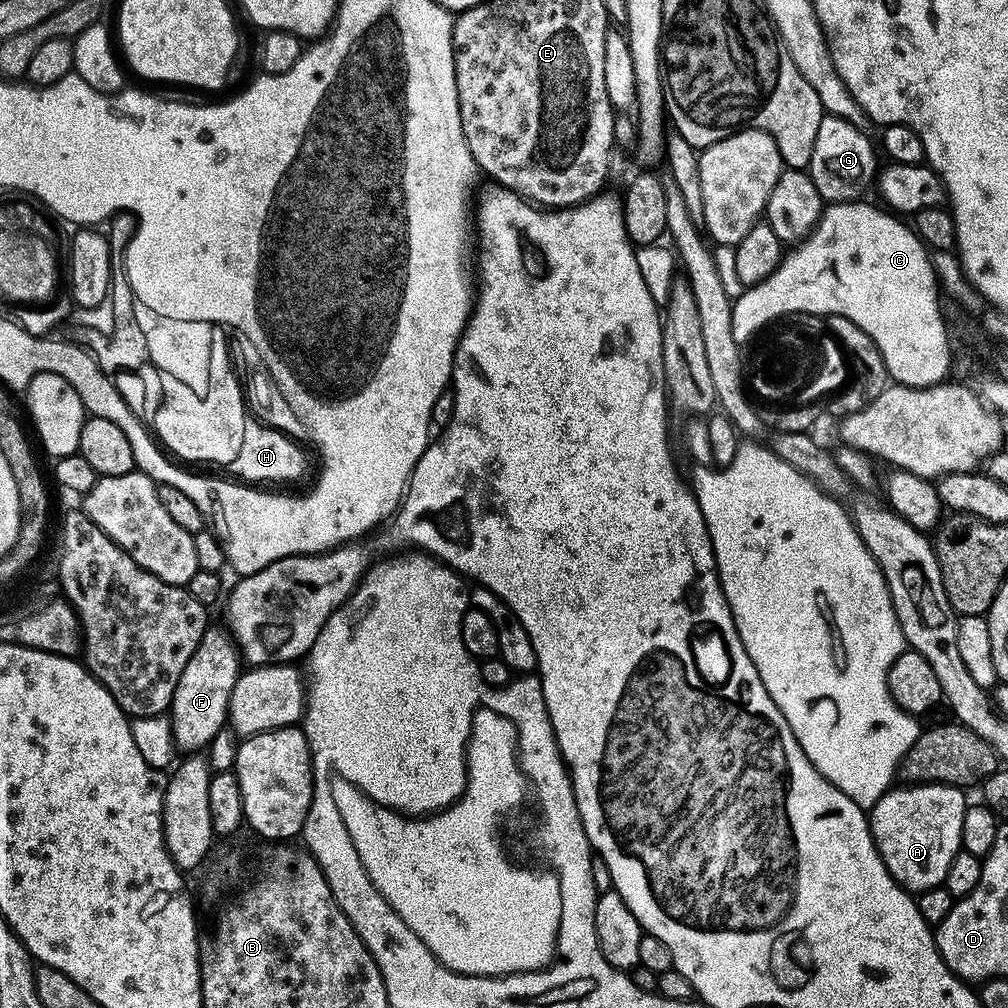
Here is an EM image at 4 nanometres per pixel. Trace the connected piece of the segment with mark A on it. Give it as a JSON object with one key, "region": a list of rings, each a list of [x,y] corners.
{"region":[[[929,784],[904,786],[893,789],[879,800],[878,806],[871,809],[869,824],[872,836],[876,840],[876,849],[880,851],[882,862],[886,862],[886,870],[901,888],[919,894],[926,890],[943,888],[946,874],[950,874],[950,862],[962,850],[962,825],[965,822],[965,810],[970,806],[966,801],[965,791],[945,784]]]}

